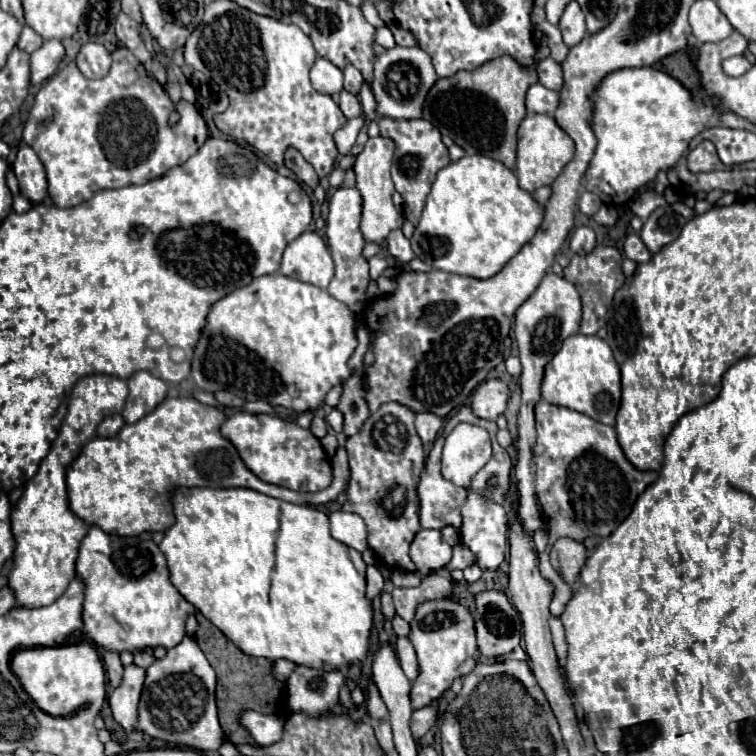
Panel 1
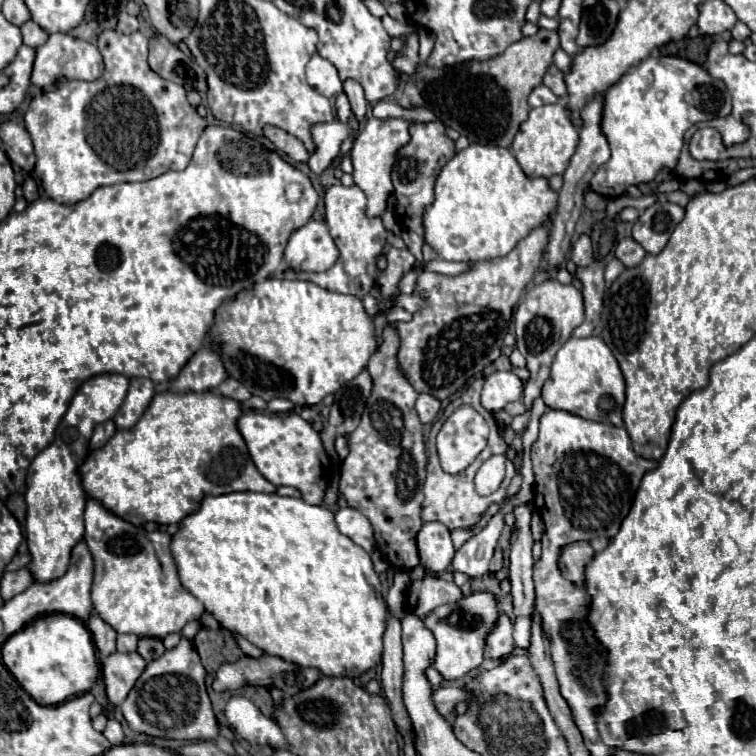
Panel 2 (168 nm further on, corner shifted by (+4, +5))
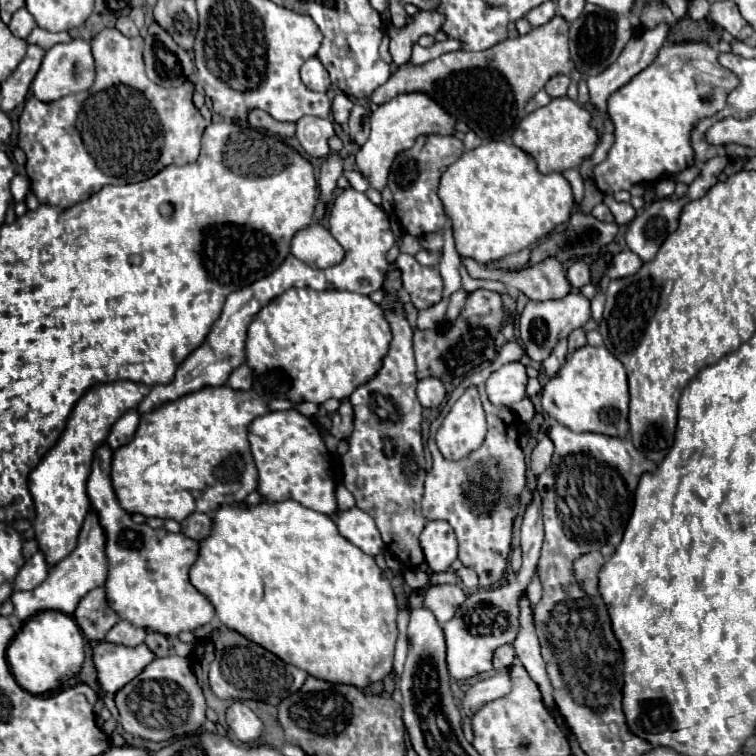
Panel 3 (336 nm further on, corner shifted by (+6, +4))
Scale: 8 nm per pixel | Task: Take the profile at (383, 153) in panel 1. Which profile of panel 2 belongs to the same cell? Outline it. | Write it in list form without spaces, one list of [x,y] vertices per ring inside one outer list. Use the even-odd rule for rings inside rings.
[[[370,118],[364,126],[364,130],[360,130],[358,138],[354,140],[352,146],[352,164],[354,164],[354,182],[356,186],[366,194],[368,198],[368,216],[382,216],[382,212],[386,210],[386,200],[392,192],[392,180],[390,180],[390,172],[396,160],[396,152],[398,148],[402,148],[404,144],[410,142],[410,132],[408,128],[412,126],[412,122],[402,120],[402,118]]]

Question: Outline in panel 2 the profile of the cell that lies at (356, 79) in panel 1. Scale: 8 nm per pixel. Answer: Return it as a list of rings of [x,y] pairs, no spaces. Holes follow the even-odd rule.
[[[346,80],[344,82],[344,92],[346,92],[348,100],[350,100],[350,106],[352,106],[352,112],[354,112],[356,120],[362,122],[364,116],[366,116],[366,110],[368,110],[368,102],[364,98],[362,86],[358,82],[354,82],[354,80]]]

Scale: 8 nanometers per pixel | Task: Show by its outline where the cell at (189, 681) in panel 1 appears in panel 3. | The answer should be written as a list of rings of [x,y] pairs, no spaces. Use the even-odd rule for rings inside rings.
[[[186,657],[154,659],[136,679],[116,693],[120,723],[126,733],[148,741],[168,741],[198,731],[206,721],[206,701]]]

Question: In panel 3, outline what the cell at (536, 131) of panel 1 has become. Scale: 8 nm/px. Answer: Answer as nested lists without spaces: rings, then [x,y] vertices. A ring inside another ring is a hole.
[[[558,97],[552,99],[546,107],[540,107],[534,113],[526,115],[514,131],[512,141],[536,161],[540,173],[562,173],[566,169],[580,167],[582,159],[594,153],[598,137],[590,127],[590,119],[590,113],[582,105],[570,97]]]

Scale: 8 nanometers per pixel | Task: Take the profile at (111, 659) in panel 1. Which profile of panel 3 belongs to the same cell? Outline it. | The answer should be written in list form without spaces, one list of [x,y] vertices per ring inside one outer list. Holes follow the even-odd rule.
[[[96,587],[80,601],[74,619],[88,641],[104,641],[106,633],[120,621],[118,615],[110,611],[102,587]]]

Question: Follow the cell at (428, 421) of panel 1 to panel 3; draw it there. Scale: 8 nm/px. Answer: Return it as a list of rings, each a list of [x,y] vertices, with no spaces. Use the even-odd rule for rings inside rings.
[[[422,379],[418,381],[418,401],[426,409],[436,409],[444,397],[446,397],[446,387],[444,383],[438,383],[438,379]]]

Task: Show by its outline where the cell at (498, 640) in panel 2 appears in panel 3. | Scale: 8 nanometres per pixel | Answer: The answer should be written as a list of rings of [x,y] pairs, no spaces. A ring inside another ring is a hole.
[[[510,643],[506,645],[500,645],[496,651],[494,651],[494,669],[506,669],[512,665],[514,661],[514,647]]]

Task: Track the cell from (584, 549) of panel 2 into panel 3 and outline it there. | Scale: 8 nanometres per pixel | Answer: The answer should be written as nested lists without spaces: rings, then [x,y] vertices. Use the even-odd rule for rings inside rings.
[[[590,551],[574,561],[574,577],[582,587],[582,591],[586,591],[588,595],[598,593],[598,571],[602,563],[604,563],[604,557],[598,551],[596,553]]]

